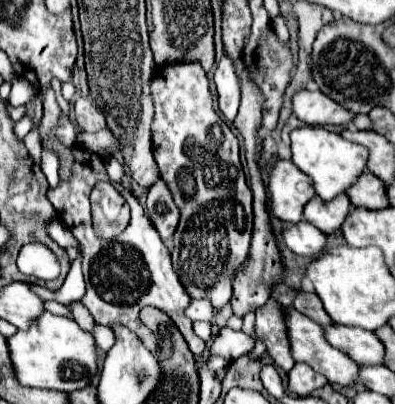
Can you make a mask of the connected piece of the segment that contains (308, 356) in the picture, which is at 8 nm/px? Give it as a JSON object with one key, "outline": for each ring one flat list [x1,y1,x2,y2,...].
{"outline":[[290,307,286,311,286,323,288,323,288,335,290,335,294,361,308,363,312,369,322,373,328,379,328,383,334,383,334,385,340,385,340,387,350,387,352,383,358,383,358,371,360,371,358,363,352,361,348,355,344,355,340,349,332,347,324,339,324,329,318,323,314,323,306,315,298,313,294,307]]}

